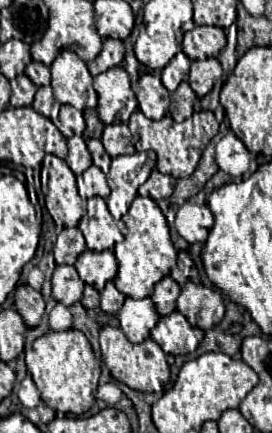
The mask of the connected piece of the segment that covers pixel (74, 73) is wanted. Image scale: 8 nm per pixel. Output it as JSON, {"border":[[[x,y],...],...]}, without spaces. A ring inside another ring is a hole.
{"border":[[[64,49],[54,59],[50,69],[56,101],[72,105],[76,109],[96,107],[96,91],[92,87],[92,75],[88,73],[86,63],[74,51]]]}

